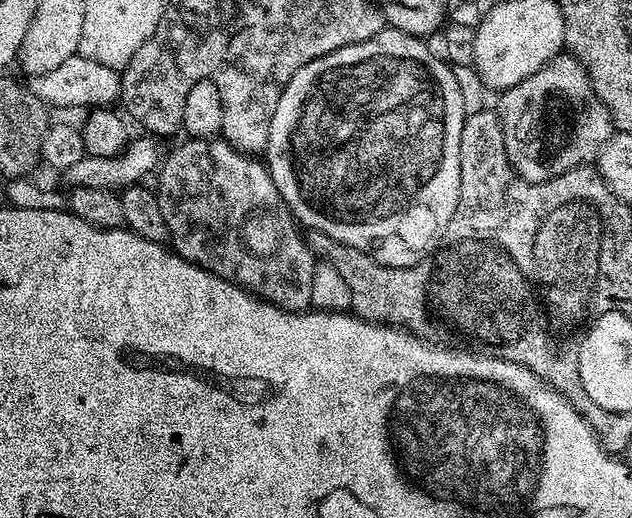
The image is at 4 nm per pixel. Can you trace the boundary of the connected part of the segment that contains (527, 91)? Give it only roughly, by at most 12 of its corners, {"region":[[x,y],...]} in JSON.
{"region":[[568,51],[500,97],[509,162],[550,181],[615,132]]}

